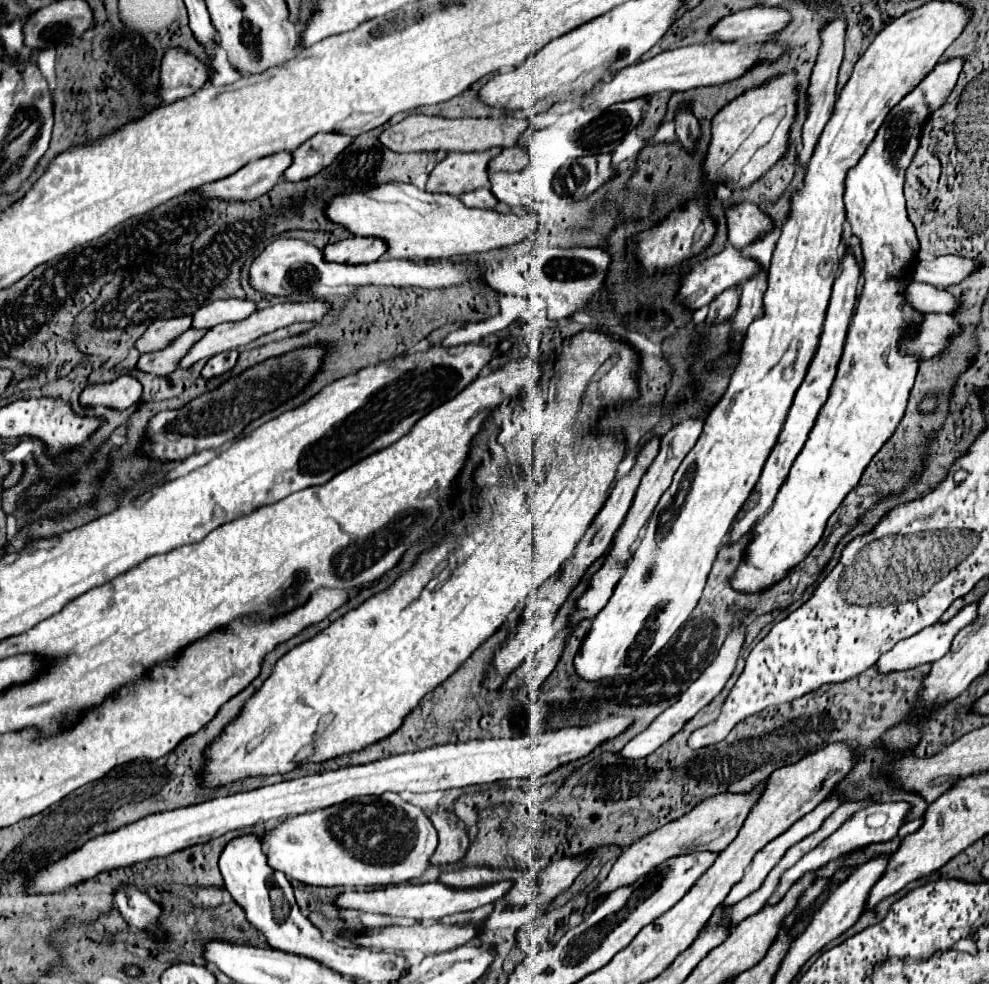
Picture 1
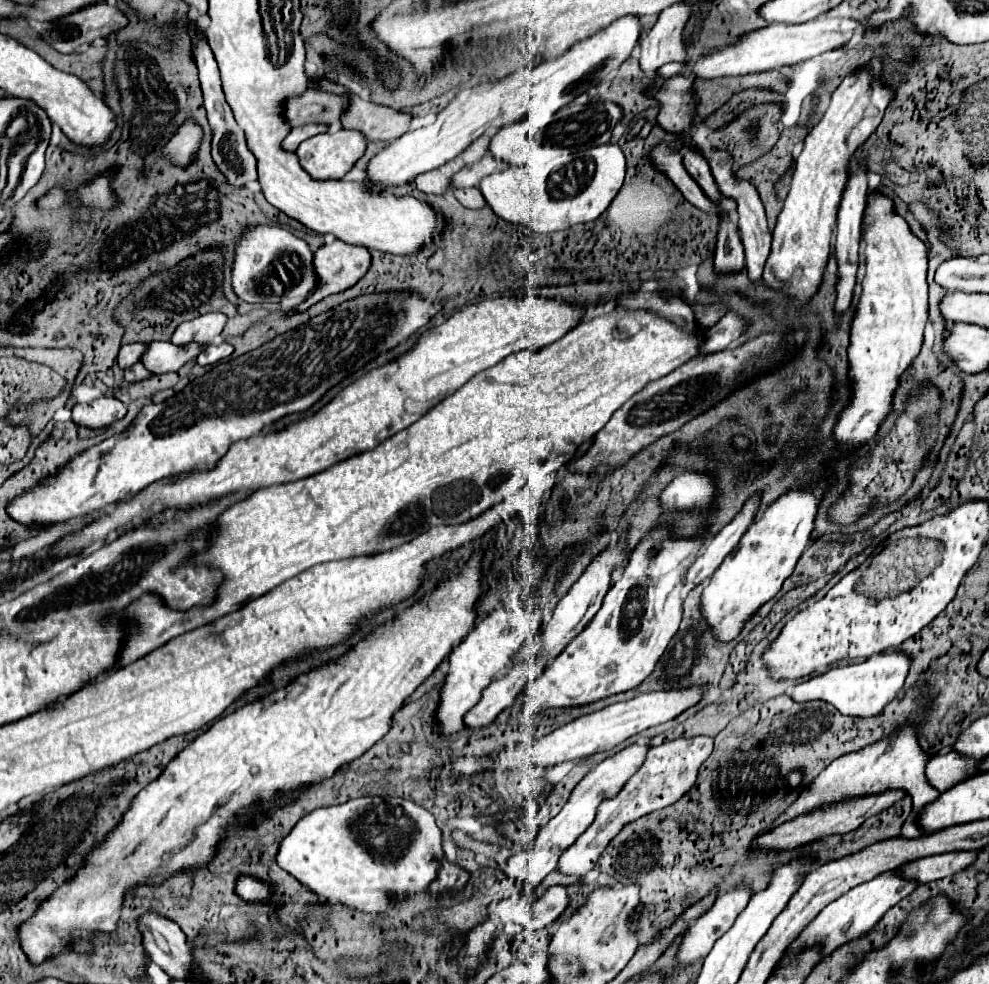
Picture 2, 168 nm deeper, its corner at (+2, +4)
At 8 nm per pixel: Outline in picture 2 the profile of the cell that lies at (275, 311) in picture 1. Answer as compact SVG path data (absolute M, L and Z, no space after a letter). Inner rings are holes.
M151 342L149 348L147 348L147 352L143 354L141 362L153 374L177 372L189 360L197 358L201 354L201 350L203 350L203 346L195 344L195 342L185 344L185 346L177 346L173 342Z

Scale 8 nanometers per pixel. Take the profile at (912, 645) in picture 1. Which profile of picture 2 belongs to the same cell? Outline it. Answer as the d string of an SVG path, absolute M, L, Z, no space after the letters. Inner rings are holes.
M895 650L889 654L879 654L871 656L865 662L843 666L843 668L833 668L821 676L815 676L807 682L801 682L793 688L791 698L793 700L825 700L831 702L839 712L843 714L853 714L853 716L875 716L883 710L887 702L891 702L899 690L903 688L905 676L911 668L913 658L905 650Z

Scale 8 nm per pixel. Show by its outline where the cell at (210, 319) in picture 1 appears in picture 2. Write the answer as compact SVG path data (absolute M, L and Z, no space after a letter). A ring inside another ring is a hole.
M209 312L195 320L179 324L179 328L173 332L171 340L173 344L187 344L187 342L199 342L203 346L209 346L215 336L221 334L221 330L227 324L227 314L223 312Z

